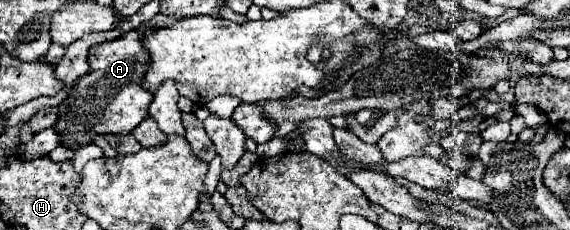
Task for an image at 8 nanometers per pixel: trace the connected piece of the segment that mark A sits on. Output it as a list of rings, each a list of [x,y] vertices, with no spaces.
[[[145,27],[133,29],[115,41],[107,41],[89,49],[89,73],[77,79],[69,97],[59,105],[55,131],[59,133],[59,143],[63,147],[75,151],[93,143],[95,135],[131,133],[147,117],[147,107],[153,95],[141,87],[141,79],[149,63],[149,55],[141,45],[145,31]]]

